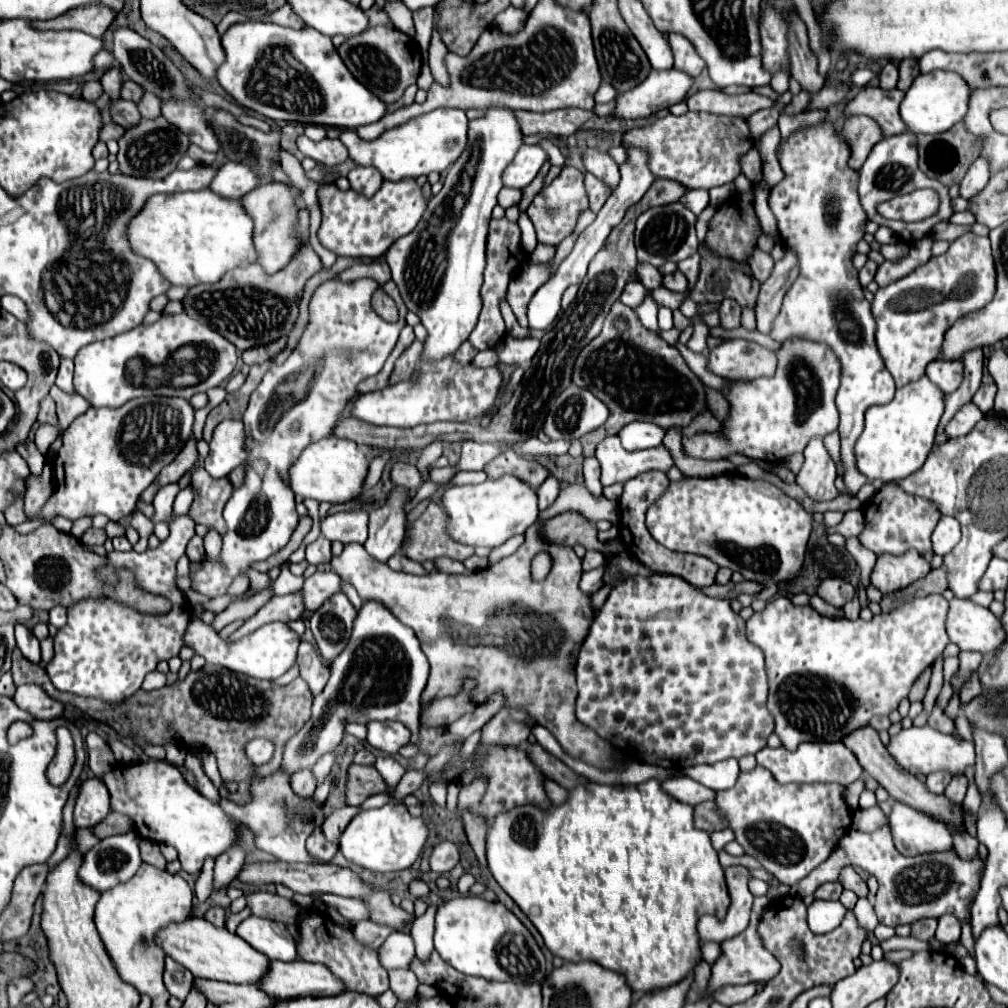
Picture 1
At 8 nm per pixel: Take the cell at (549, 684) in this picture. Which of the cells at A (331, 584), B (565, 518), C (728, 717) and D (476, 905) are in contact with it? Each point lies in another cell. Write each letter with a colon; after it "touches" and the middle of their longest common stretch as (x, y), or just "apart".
A: touches (336, 574)
B: touches (561, 513)
C: touches (585, 724)
D: apart

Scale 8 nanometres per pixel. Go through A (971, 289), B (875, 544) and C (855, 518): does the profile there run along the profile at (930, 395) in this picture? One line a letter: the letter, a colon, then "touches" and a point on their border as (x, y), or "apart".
A: touches (910, 381)
B: touches (888, 481)
C: apart

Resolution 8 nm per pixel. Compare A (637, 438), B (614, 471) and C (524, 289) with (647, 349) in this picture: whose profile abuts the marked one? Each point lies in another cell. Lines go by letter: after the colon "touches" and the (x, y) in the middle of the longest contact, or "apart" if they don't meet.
A: touches (641, 420)
B: touches (603, 439)
C: apart

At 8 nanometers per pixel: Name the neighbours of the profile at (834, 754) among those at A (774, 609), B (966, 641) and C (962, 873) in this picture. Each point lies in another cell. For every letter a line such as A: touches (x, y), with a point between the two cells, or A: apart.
A: touches (810, 742)
B: apart
C: apart

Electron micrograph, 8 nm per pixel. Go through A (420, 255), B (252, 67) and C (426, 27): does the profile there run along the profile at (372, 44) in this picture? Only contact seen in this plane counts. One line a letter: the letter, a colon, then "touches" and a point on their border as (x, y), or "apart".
A: apart
B: touches (357, 79)
C: touches (419, 50)

